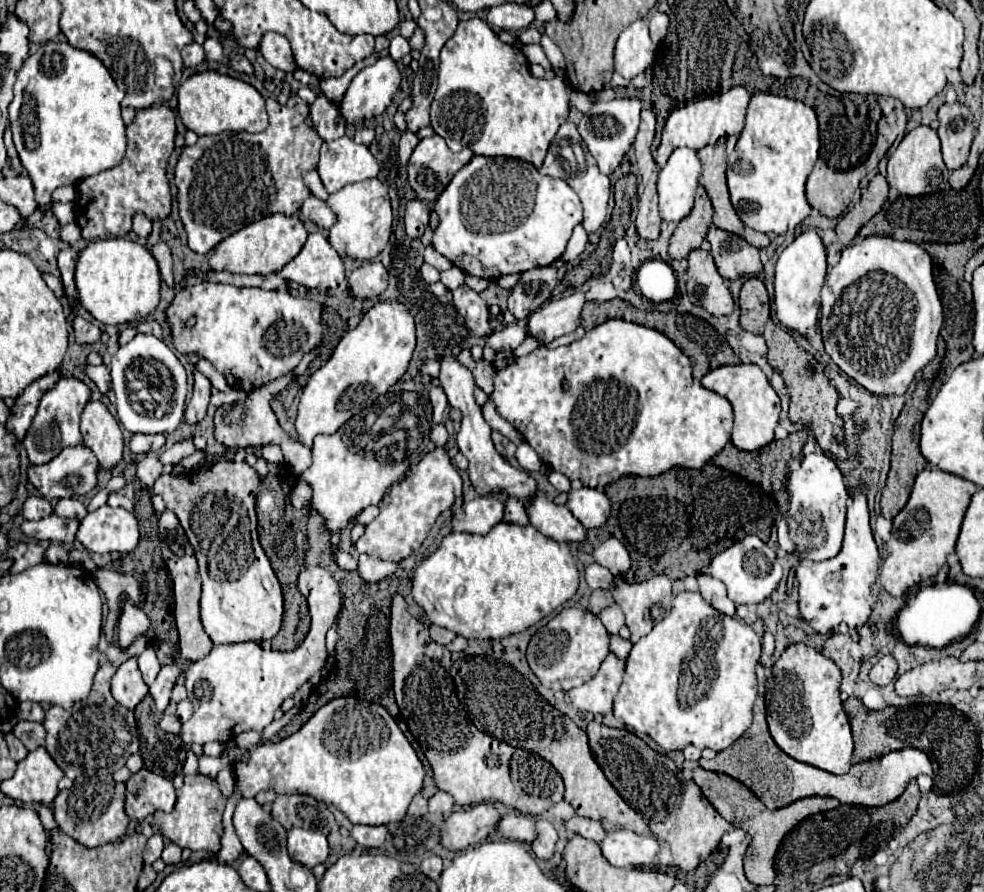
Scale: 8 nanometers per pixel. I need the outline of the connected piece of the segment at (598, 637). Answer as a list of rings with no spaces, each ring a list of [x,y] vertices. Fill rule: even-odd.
[[[564,608],[530,638],[526,658],[532,672],[546,688],[554,688],[558,684],[558,690],[570,690],[576,684],[590,680],[598,672],[600,664],[610,654],[608,638],[610,634],[598,616],[580,608]],[[566,682],[568,688],[560,688]]]

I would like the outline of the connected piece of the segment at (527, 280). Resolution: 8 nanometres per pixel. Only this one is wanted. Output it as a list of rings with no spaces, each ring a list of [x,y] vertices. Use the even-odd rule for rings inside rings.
[[[554,266],[530,268],[520,274],[518,284],[510,290],[508,310],[514,314],[516,320],[524,320],[552,298],[556,286],[558,276]]]

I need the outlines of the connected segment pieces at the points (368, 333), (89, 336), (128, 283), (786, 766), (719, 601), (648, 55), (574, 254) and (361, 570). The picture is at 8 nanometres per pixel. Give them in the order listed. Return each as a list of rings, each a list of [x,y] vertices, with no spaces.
[[[384,300],[376,302],[358,322],[354,330],[348,330],[338,346],[332,352],[332,358],[316,372],[310,376],[308,384],[304,386],[304,392],[300,396],[300,406],[298,406],[298,420],[296,420],[296,430],[300,440],[306,446],[312,446],[312,438],[318,434],[334,434],[346,420],[350,420],[354,414],[364,410],[368,404],[372,404],[378,396],[386,394],[390,386],[394,386],[404,372],[408,370],[410,358],[416,348],[416,322],[406,304],[400,300]]]
[[[74,316],[72,320],[72,328],[74,328],[74,338],[76,344],[84,346],[84,344],[94,344],[100,338],[100,328],[88,320],[84,320],[82,316]]]
[[[106,238],[90,242],[78,256],[76,288],[80,304],[102,324],[138,324],[158,306],[160,270],[150,250],[128,238]]]
[[[758,665],[756,675],[758,696],[756,706],[754,706],[752,726],[746,730],[746,734],[742,734],[742,738],[732,742],[726,750],[718,752],[712,760],[700,758],[698,764],[704,770],[722,772],[722,774],[728,774],[728,776],[740,780],[766,804],[766,808],[770,808],[770,810],[784,808],[784,806],[788,806],[800,798],[806,798],[806,796],[834,796],[842,804],[884,806],[884,804],[896,800],[904,792],[906,784],[912,778],[918,778],[922,774],[932,776],[932,762],[928,760],[928,756],[922,750],[916,750],[916,748],[896,750],[896,752],[890,752],[882,758],[854,764],[850,768],[850,772],[840,774],[840,776],[790,758],[786,752],[782,752],[778,748],[778,744],[774,742],[774,738],[770,736],[768,726],[766,726],[765,685],[767,676],[765,668]]]
[[[700,572],[696,578],[700,584],[700,594],[710,606],[726,616],[736,616],[736,604],[726,596],[726,586],[720,580],[710,578],[706,572]]]
[[[636,20],[618,36],[614,50],[614,70],[630,80],[654,64],[654,54],[656,46],[650,40],[648,24],[644,20]]]
[[[576,226],[574,232],[572,232],[572,238],[570,238],[570,242],[568,242],[566,250],[564,250],[564,254],[560,256],[560,260],[570,262],[570,260],[578,258],[578,256],[582,254],[586,242],[588,242],[588,234],[586,234],[586,230],[584,230],[582,226]]]
[[[362,554],[356,572],[364,582],[374,584],[374,582],[382,582],[388,576],[392,576],[396,572],[396,568],[398,568],[398,564],[394,564],[394,562],[376,560],[376,558],[370,558],[368,554]]]

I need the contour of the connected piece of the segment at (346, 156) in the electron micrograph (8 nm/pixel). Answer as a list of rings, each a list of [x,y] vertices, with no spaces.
[[[342,136],[332,142],[322,142],[316,170],[326,190],[334,194],[348,184],[376,178],[380,166],[364,144]]]

